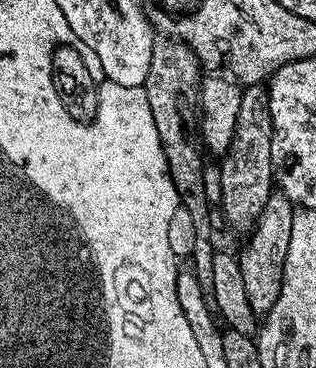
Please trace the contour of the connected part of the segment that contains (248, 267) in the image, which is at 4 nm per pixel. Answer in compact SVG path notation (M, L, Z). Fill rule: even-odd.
M273 193L259 213L257 222L248 232L249 240L245 248L239 251L241 268L243 269L243 285L247 288L247 301L251 301L251 309L258 317L268 315L271 305L279 301L281 282L283 281L283 265L287 265L287 245L291 245L291 225L295 204L280 193Z

